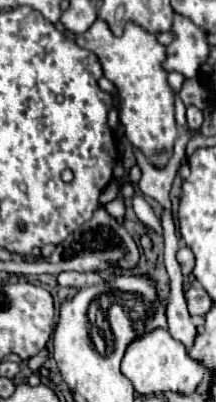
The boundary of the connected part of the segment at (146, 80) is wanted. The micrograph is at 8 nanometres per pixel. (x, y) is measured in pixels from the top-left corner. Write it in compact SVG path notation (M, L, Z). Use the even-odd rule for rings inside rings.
M96 20L86 32L74 34L64 30L78 46L94 52L104 70L104 76L118 88L120 94L120 122L126 138L144 152L144 156L156 166L164 168L172 156L172 146L178 136L174 120L174 90L168 84L168 72L164 68L166 46L158 42L154 34L134 22L126 22L124 34L118 38L112 34L104 20Z

